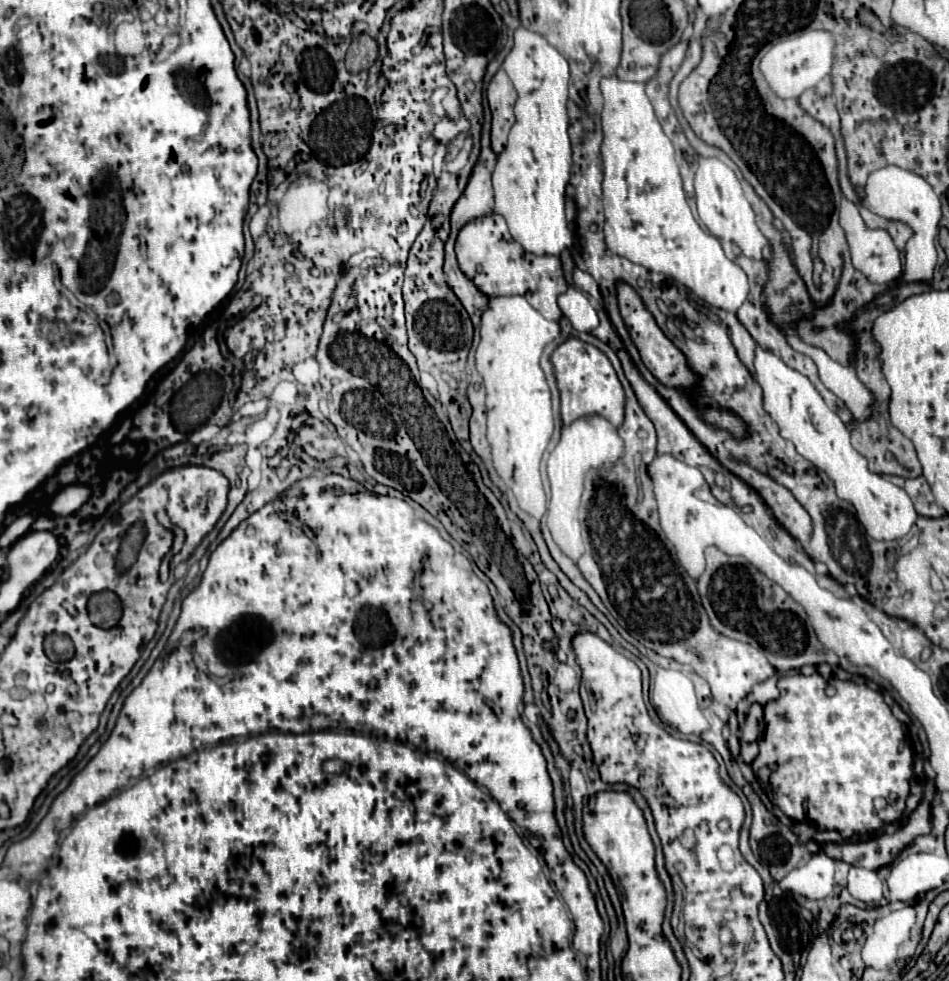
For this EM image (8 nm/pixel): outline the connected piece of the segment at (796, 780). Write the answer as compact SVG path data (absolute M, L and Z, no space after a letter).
M819 673L785 675L779 679L777 687L781 697L765 705L765 731L759 737L759 755L753 761L753 773L769 801L787 817L797 815L797 821L813 823L817 829L835 829L845 839L853 833L871 833L883 823L897 821L909 795L913 751L903 725L885 705L881 693L867 685L835 679L835 695L829 697L825 695L825 679Z

